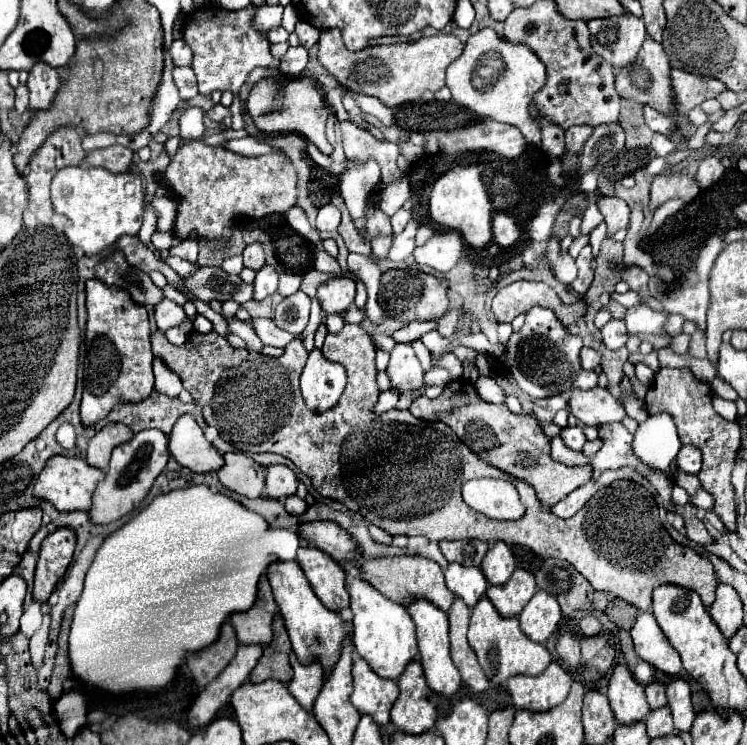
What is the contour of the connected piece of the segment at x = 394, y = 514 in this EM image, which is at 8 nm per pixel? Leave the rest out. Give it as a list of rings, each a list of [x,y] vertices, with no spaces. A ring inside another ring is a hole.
[[[346,323],[340,333],[328,333],[324,343],[324,355],[330,361],[342,363],[348,373],[348,385],[342,393],[338,405],[326,413],[314,415],[304,407],[298,379],[306,363],[306,349],[302,341],[296,337],[286,345],[284,355],[266,357],[262,353],[254,353],[248,349],[232,349],[224,343],[216,331],[206,335],[190,333],[184,345],[172,345],[162,331],[152,335],[152,351],[180,377],[184,389],[194,397],[196,403],[202,405],[204,419],[208,425],[216,427],[220,437],[234,445],[238,451],[246,453],[278,453],[288,457],[304,475],[312,479],[314,489],[334,501],[344,503],[350,511],[364,515],[372,525],[382,527],[390,535],[424,535],[430,541],[454,541],[476,537],[482,541],[498,541],[502,539],[508,545],[524,545],[538,553],[540,557],[556,557],[566,559],[576,567],[576,571],[592,583],[596,591],[612,593],[636,609],[650,611],[652,605],[652,589],[664,583],[674,583],[696,591],[702,597],[702,603],[710,607],[714,603],[714,591],[718,587],[716,571],[710,565],[708,557],[698,555],[694,549],[678,545],[668,531],[662,527],[658,519],[658,505],[654,505],[654,497],[638,483],[630,479],[620,479],[608,489],[600,489],[574,517],[560,519],[550,509],[546,511],[538,501],[532,485],[510,477],[508,473],[484,463],[478,459],[460,439],[458,435],[444,423],[434,421],[434,425],[424,425],[422,419],[416,419],[410,411],[390,409],[386,413],[374,413],[374,405],[380,395],[380,387],[376,383],[376,365],[374,365],[374,345],[370,335],[354,323]],[[492,477],[504,479],[516,485],[520,493],[520,501],[526,507],[524,517],[516,521],[494,521],[486,515],[468,507],[460,495],[462,485],[468,479]]]

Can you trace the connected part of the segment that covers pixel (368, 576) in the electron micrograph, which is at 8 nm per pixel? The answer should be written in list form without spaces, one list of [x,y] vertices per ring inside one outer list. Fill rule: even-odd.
[[[396,555],[396,557],[368,559],[362,565],[362,577],[368,583],[372,583],[382,595],[386,595],[388,599],[392,599],[396,603],[410,599],[410,597],[424,597],[430,603],[434,603],[438,609],[448,611],[454,601],[454,593],[446,587],[440,565],[436,561],[420,557],[420,555]]]

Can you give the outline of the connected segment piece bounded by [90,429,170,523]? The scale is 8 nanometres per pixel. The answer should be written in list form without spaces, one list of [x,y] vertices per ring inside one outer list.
[[[144,429],[136,433],[124,445],[112,449],[112,459],[102,483],[98,483],[94,503],[90,509],[90,519],[94,523],[112,523],[128,513],[132,513],[148,495],[156,477],[164,471],[168,463],[168,437],[158,429]]]

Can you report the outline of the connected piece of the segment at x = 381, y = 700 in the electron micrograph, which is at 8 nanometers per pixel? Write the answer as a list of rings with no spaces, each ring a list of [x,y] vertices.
[[[362,657],[354,659],[352,677],[354,677],[354,693],[350,695],[352,705],[360,713],[370,715],[380,727],[388,725],[390,709],[400,693],[396,681],[376,675]]]

